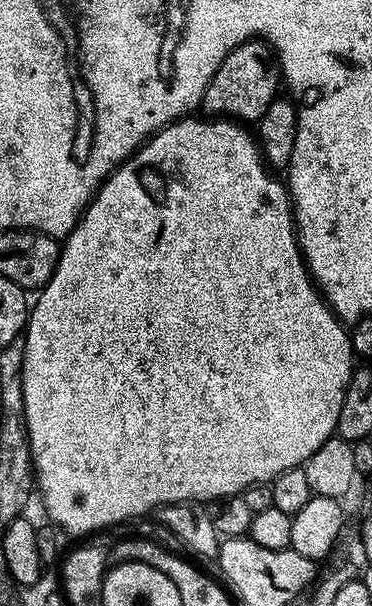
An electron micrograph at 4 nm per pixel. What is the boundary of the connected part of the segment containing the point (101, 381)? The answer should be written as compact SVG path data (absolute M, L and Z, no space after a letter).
M180 118L172 124L166 124L150 137L138 150L128 156L99 187L95 197L91 199L83 216L75 229L62 241L59 250L59 261L53 270L52 277L34 298L33 307L27 317L25 339L21 344L23 349L23 401L25 402L25 422L27 423L27 437L33 457L33 480L37 485L38 495L41 497L43 507L47 509L50 523L60 524L71 536L87 538L92 534L102 533L105 528L111 528L122 520L131 520L134 516L143 516L146 512L154 513L164 504L186 504L188 502L207 502L215 500L222 502L230 497L242 494L254 484L266 484L290 468L306 465L307 459L317 451L327 440L332 439L337 426L337 414L341 414L341 402L345 398L347 383L351 381L353 371L353 353L351 338L344 321L340 320L331 310L330 304L323 299L316 283L311 278L303 259L303 250L299 246L299 238L295 231L295 214L288 189L282 179L274 180L270 176L268 165L261 155L260 145L256 137L246 132L242 123L230 118L203 118L207 120L191 120L195 118Z

